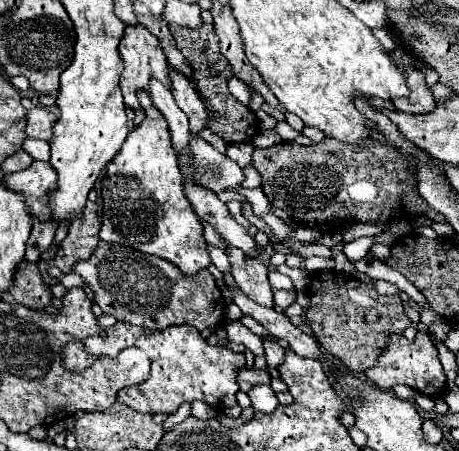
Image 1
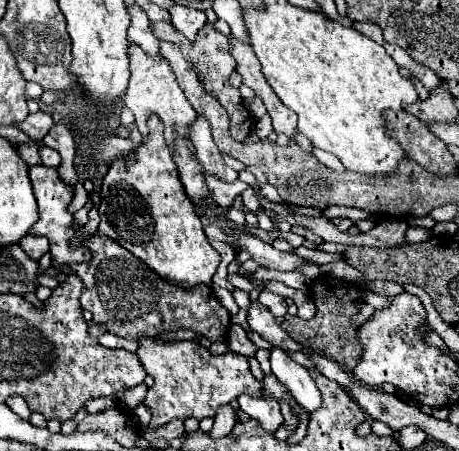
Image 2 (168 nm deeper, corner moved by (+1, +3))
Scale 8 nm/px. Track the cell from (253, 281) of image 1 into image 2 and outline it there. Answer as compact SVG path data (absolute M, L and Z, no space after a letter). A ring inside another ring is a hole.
M254 301L254 303L250 305L248 323L250 323L250 329L256 331L258 335L262 335L272 347L284 349L286 353L300 351L300 345L284 333L284 329L276 323L276 319L270 315L270 311L268 311L262 303L256 303L256 301Z

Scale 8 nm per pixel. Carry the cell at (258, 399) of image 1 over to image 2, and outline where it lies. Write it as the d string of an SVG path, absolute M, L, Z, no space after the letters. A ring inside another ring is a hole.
M242 395L238 397L238 405L240 409L254 421L258 421L262 425L262 429L266 429L266 433L276 433L276 429L284 423L282 413L280 413L280 403L274 399L266 399L266 397L248 397Z

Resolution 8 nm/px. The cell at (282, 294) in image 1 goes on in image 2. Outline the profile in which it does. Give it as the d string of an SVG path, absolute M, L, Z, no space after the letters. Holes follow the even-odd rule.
M262 291L260 297L258 297L258 301L260 301L262 305L266 305L266 309L270 309L270 313L272 313L274 317L284 317L284 315L286 315L286 301L284 301L284 297L274 295L274 293L270 293L270 291Z

